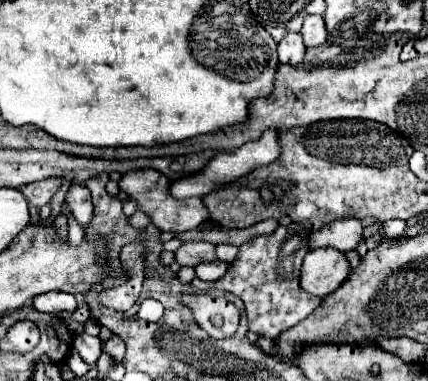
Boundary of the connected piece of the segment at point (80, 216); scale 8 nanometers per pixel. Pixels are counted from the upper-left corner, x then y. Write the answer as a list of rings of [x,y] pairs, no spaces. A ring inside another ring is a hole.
[[[70,185],[64,203],[66,203],[66,207],[70,209],[72,217],[74,217],[84,229],[92,223],[94,205],[92,205],[92,197],[90,197],[88,187],[84,187],[84,185]]]

